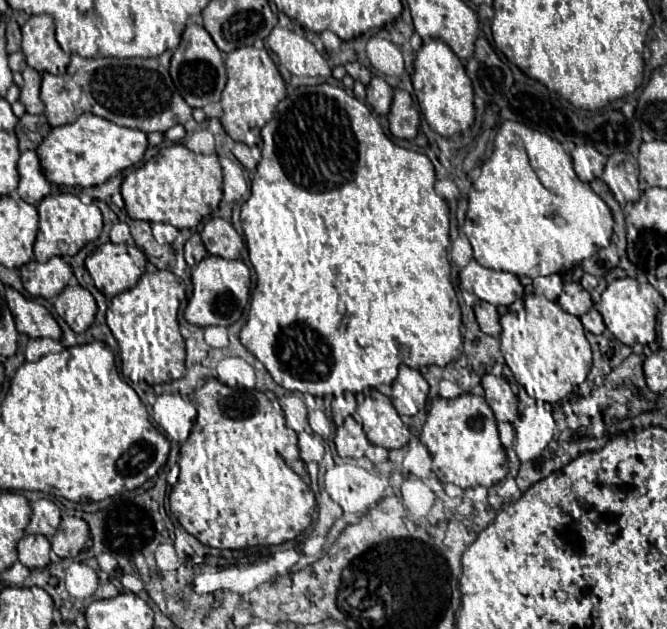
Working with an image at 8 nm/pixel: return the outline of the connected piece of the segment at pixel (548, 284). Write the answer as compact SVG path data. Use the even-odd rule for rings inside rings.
M550 274L550 276L540 276L540 278L534 278L532 286L534 286L534 292L538 296L544 296L548 300L558 300L558 296L562 294L562 278L560 274Z

